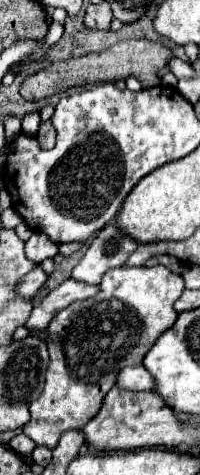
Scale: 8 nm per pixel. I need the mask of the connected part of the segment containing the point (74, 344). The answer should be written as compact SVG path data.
M164 265L156 267L118 267L108 271L100 283L100 293L96 297L76 301L64 311L60 311L48 325L48 351L50 365L46 373L46 385L42 395L30 403L31 419L22 428L23 433L36 445L46 445L54 449L60 441L60 435L68 429L82 429L102 407L106 393L116 385L116 377L122 367L140 365L144 355L150 351L152 343L174 325L178 313L174 309L176 299L184 291L184 279L178 273L172 273Z

